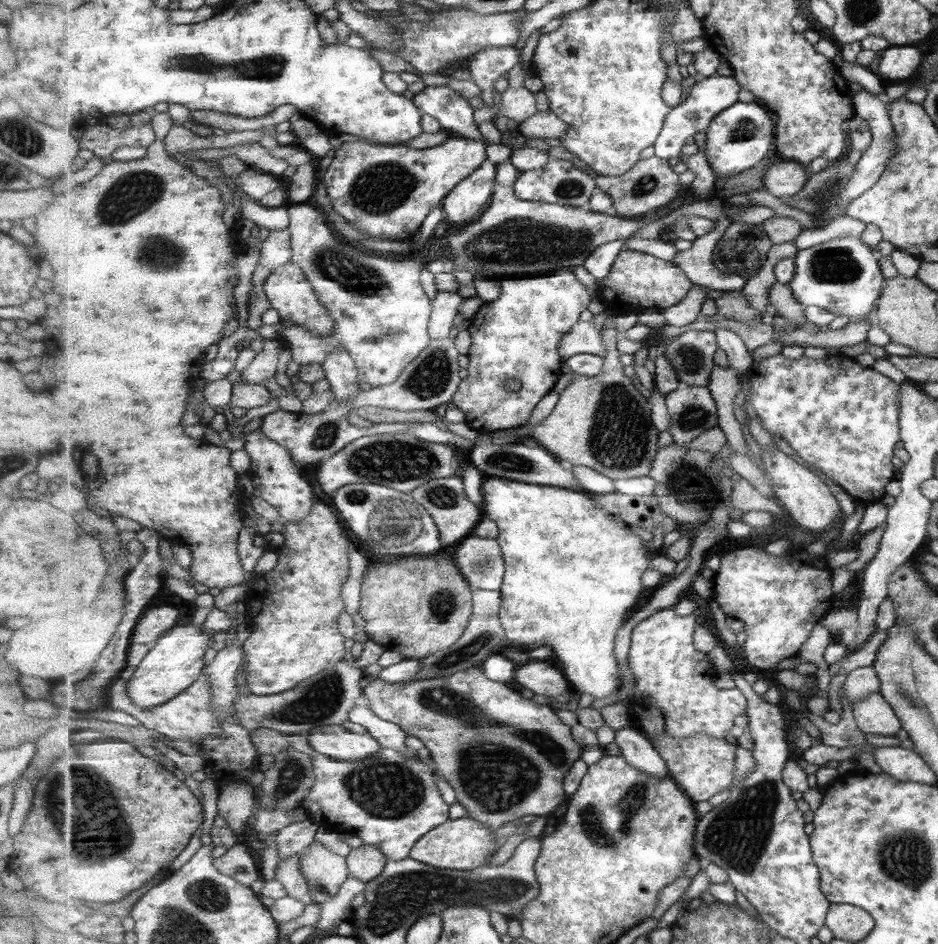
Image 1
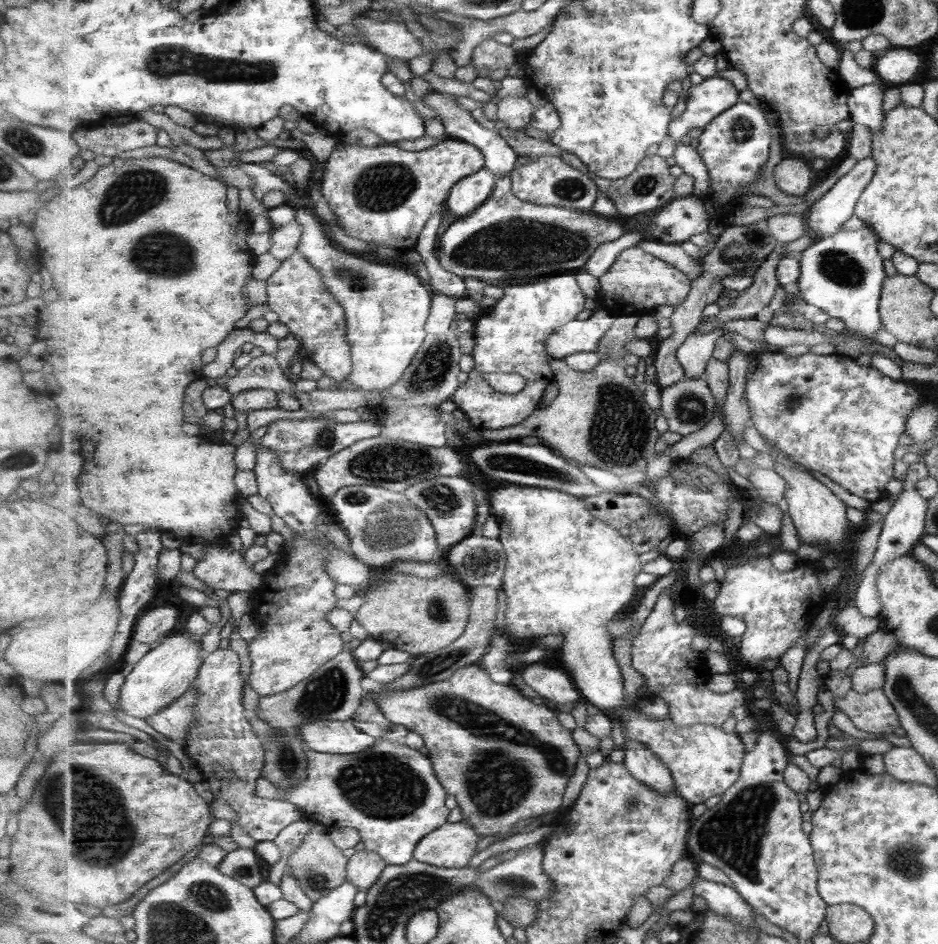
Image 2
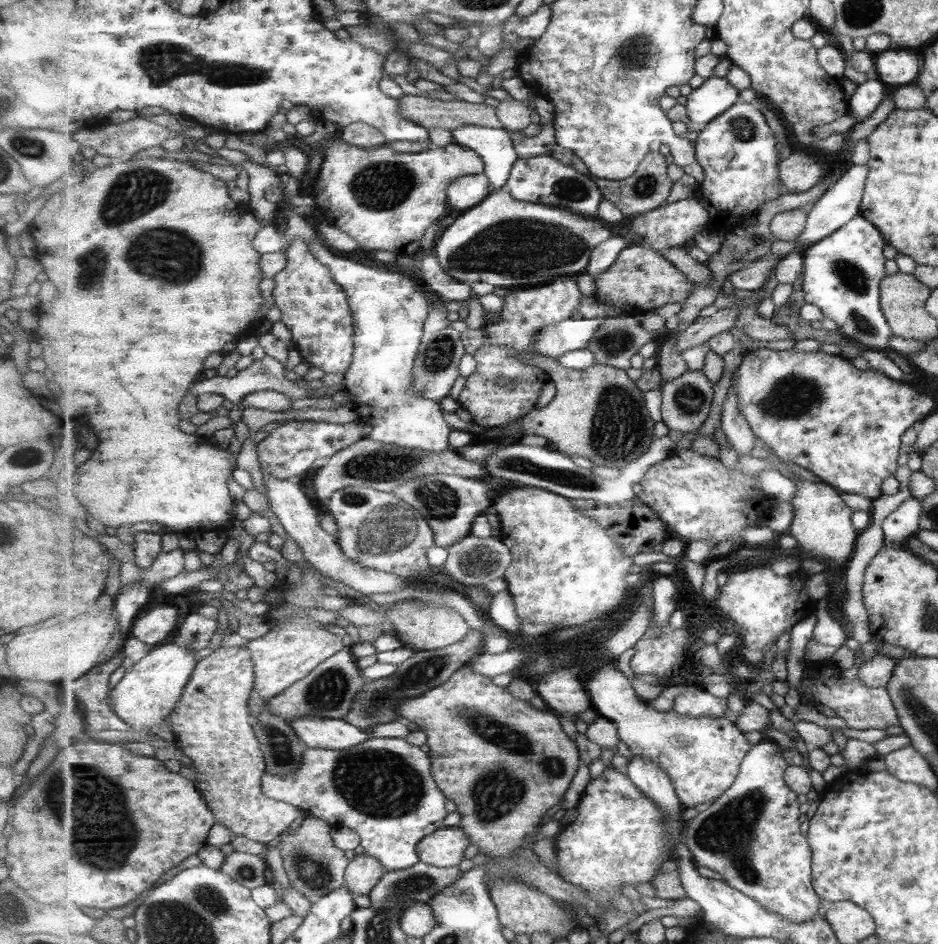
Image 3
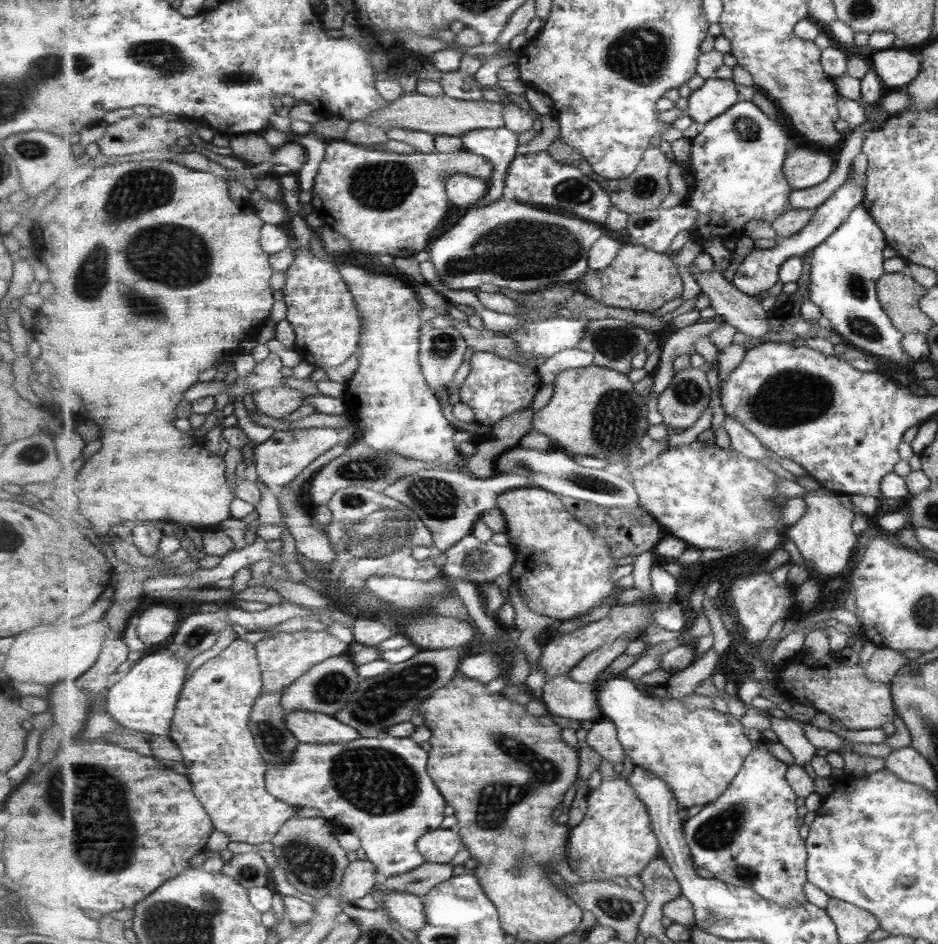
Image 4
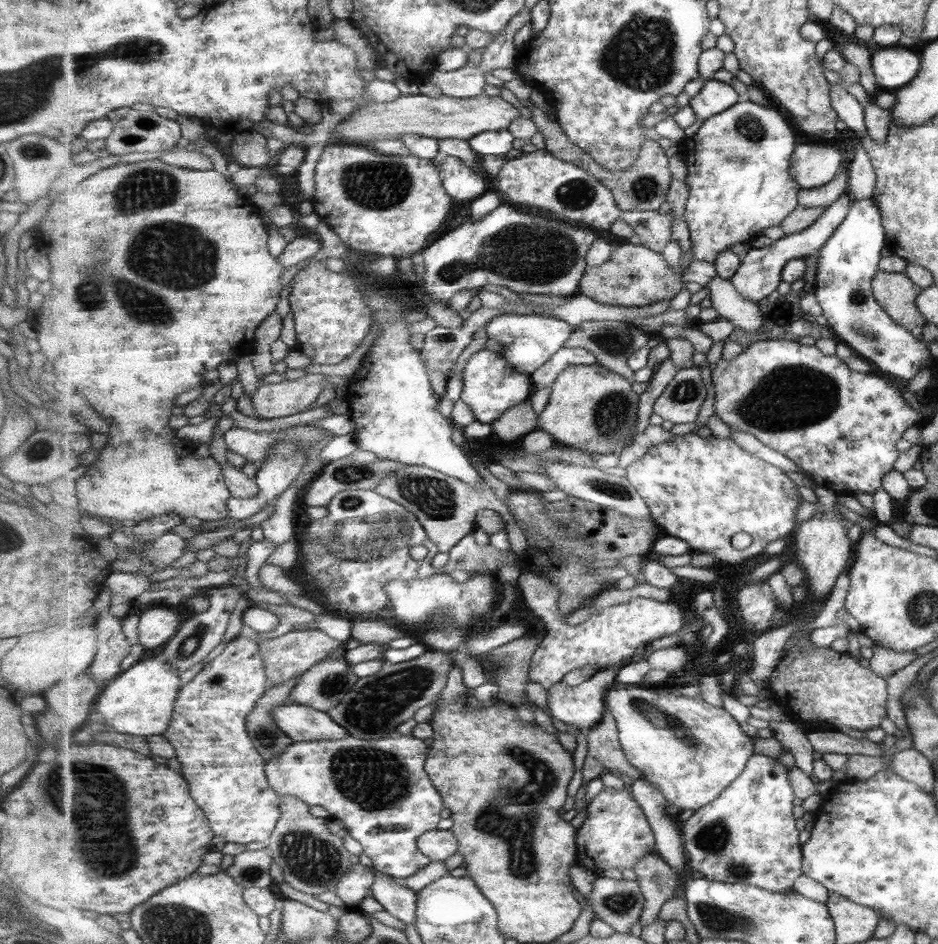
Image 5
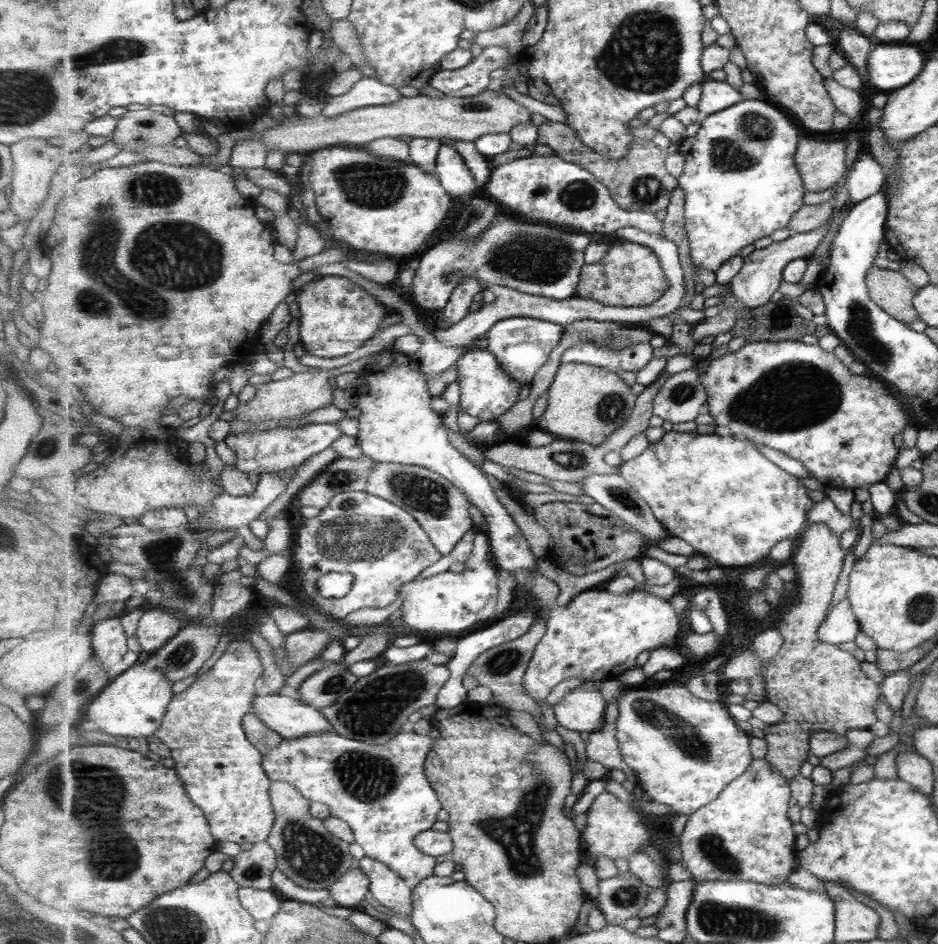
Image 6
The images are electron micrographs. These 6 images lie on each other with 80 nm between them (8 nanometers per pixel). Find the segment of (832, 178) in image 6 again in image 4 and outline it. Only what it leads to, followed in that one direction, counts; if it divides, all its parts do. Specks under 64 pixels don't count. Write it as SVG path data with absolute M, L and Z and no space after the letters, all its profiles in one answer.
M799 144L797 149L784 162L784 173L793 190L809 189L825 182L833 174L837 166L837 162L835 163L831 151L824 154L823 152L808 149L807 144L803 146Z

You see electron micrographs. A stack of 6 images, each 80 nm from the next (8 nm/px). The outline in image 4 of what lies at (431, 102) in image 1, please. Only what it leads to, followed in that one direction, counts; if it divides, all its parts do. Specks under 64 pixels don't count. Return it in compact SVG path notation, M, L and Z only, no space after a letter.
M505 126L498 129L470 130L462 139L465 150L484 156L494 166L494 173L489 178L489 191L473 208L489 206L507 196L506 178L517 157L517 133Z

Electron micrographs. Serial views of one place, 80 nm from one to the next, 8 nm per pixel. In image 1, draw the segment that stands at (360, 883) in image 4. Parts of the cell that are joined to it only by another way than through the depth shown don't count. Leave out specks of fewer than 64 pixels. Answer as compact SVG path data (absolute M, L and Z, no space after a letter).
M363 842L360 847L352 849L346 857L351 876L371 882L386 869L388 856L375 845Z

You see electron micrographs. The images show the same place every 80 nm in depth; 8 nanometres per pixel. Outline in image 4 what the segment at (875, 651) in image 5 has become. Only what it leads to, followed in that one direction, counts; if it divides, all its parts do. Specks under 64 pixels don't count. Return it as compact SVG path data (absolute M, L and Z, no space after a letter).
M877 647L866 664L867 679L877 683L889 684L897 676L902 666L908 662L910 660L906 659L898 651L887 647Z

